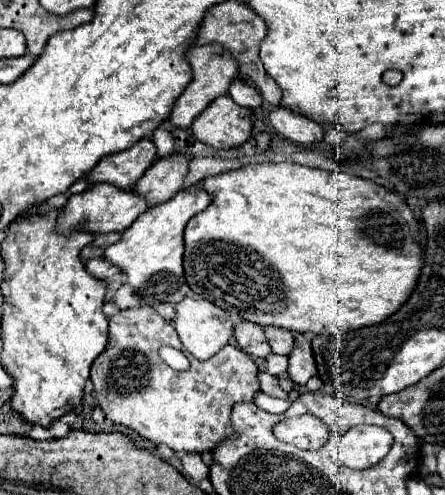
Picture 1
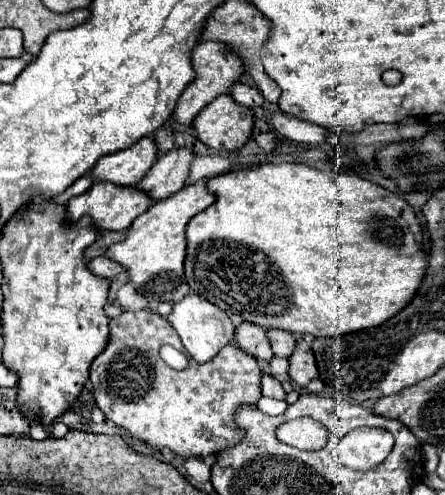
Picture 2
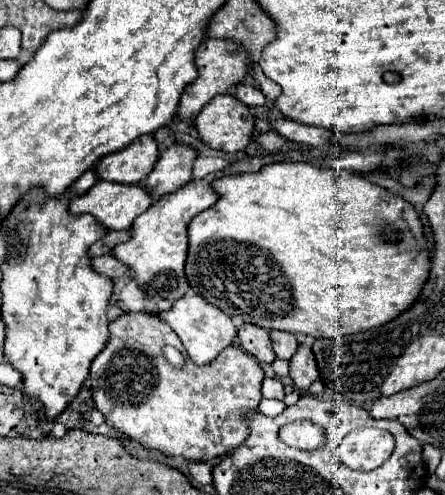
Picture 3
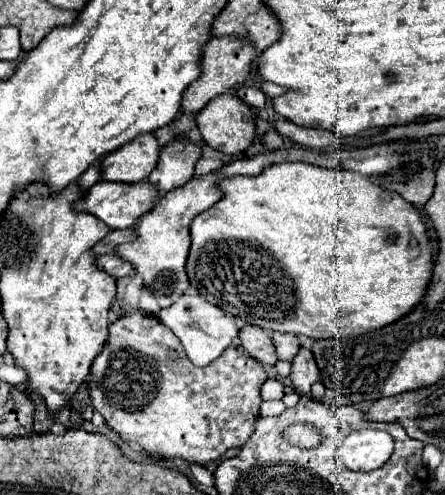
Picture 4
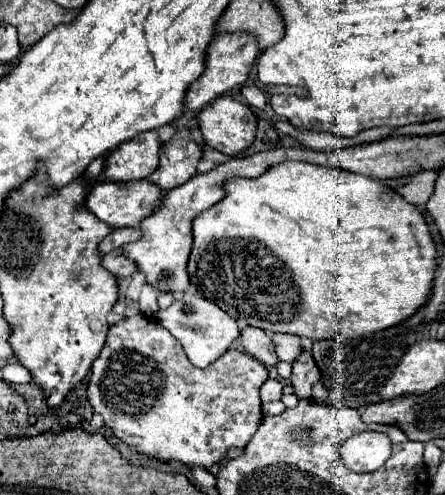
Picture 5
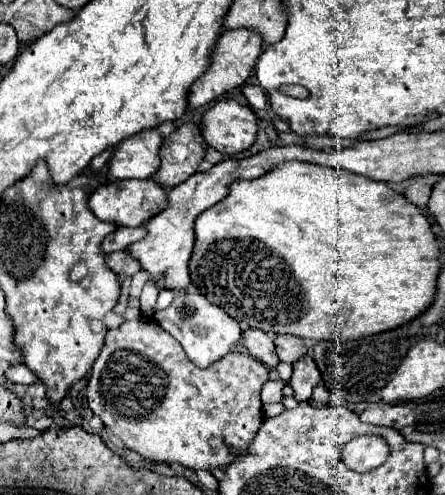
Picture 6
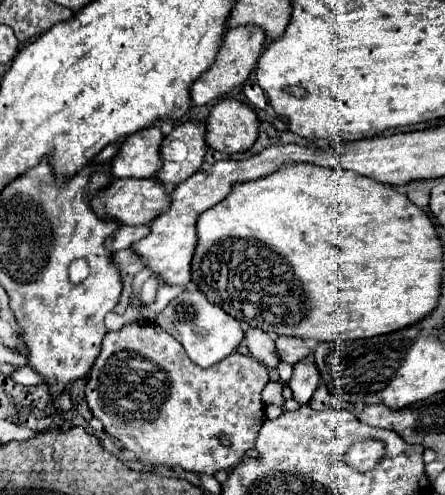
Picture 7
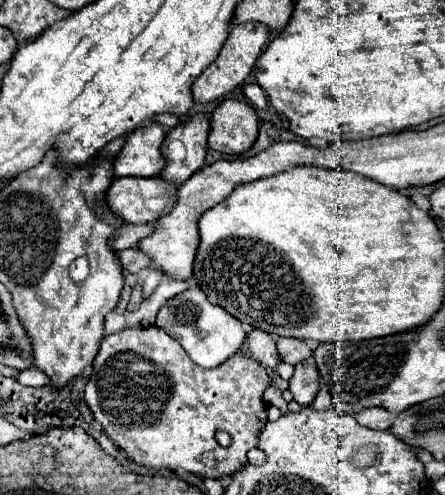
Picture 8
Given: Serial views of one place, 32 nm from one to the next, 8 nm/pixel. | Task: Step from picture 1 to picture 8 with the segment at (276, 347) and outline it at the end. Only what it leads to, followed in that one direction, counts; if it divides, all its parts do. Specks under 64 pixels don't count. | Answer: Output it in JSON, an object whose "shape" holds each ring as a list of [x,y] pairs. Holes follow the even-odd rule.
{"shape":[[[278,338],[276,346],[280,352],[280,358],[292,366],[312,356],[312,350],[308,348],[308,344],[298,338]]]}

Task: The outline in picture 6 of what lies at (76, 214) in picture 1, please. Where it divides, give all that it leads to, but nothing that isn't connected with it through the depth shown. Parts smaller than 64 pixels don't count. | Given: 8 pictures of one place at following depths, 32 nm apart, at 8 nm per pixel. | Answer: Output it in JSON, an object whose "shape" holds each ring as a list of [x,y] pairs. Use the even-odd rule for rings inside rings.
{"shape":[[[126,180],[100,184],[88,198],[88,208],[104,222],[116,226],[140,226],[144,220],[152,218],[166,204],[166,192],[154,180]]]}

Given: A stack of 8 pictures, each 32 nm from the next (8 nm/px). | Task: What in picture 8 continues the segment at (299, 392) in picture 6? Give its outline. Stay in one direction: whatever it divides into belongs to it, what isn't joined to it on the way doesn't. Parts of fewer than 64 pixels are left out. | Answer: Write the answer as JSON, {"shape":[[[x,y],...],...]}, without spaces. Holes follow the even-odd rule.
{"shape":[[[310,362],[296,364],[294,376],[290,378],[290,392],[300,406],[308,406],[314,400],[318,392],[318,380],[320,380],[320,374],[316,366],[312,366]]]}

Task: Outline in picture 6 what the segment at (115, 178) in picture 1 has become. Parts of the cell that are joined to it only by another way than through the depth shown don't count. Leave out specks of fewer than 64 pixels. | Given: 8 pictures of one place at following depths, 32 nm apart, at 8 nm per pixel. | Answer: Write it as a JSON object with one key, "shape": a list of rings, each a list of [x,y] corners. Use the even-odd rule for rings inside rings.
{"shape":[[[156,128],[138,132],[136,136],[120,142],[108,162],[108,180],[150,178],[160,166],[160,144],[162,138]]]}

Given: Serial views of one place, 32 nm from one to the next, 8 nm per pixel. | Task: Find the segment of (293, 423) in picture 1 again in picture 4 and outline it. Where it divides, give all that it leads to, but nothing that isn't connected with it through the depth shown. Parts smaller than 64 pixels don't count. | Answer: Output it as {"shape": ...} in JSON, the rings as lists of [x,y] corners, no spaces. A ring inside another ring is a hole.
{"shape":[[[294,424],[288,428],[288,438],[290,438],[290,444],[294,446],[300,446],[300,448],[316,448],[320,444],[320,432],[318,428],[312,424]]]}

